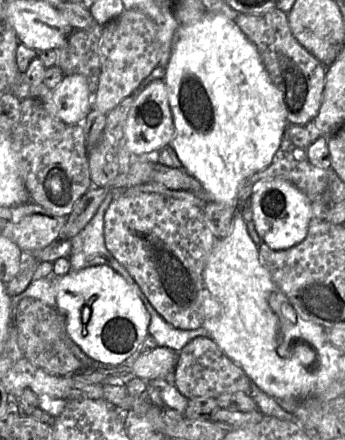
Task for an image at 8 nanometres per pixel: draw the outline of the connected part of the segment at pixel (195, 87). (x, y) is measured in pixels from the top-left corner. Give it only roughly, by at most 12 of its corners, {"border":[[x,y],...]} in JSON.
{"border":[[235,20],[181,24],[163,81],[169,146],[237,206],[286,107]]}

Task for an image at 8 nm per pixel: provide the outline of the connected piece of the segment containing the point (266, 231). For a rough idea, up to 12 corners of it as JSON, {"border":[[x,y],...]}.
{"border":[[291,183],[253,184],[252,220],[273,250],[301,243],[313,217]]}

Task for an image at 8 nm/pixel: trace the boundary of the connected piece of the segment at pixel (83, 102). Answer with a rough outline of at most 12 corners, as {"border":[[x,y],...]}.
{"border":[[64,75],[50,107],[64,123],[81,124],[92,109],[86,77]]}

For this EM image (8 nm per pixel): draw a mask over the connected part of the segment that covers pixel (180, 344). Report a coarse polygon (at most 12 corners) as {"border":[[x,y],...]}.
{"border":[[145,295],[139,298],[150,314],[148,333],[157,346],[179,352],[195,337],[209,337],[203,326],[173,327]]}

